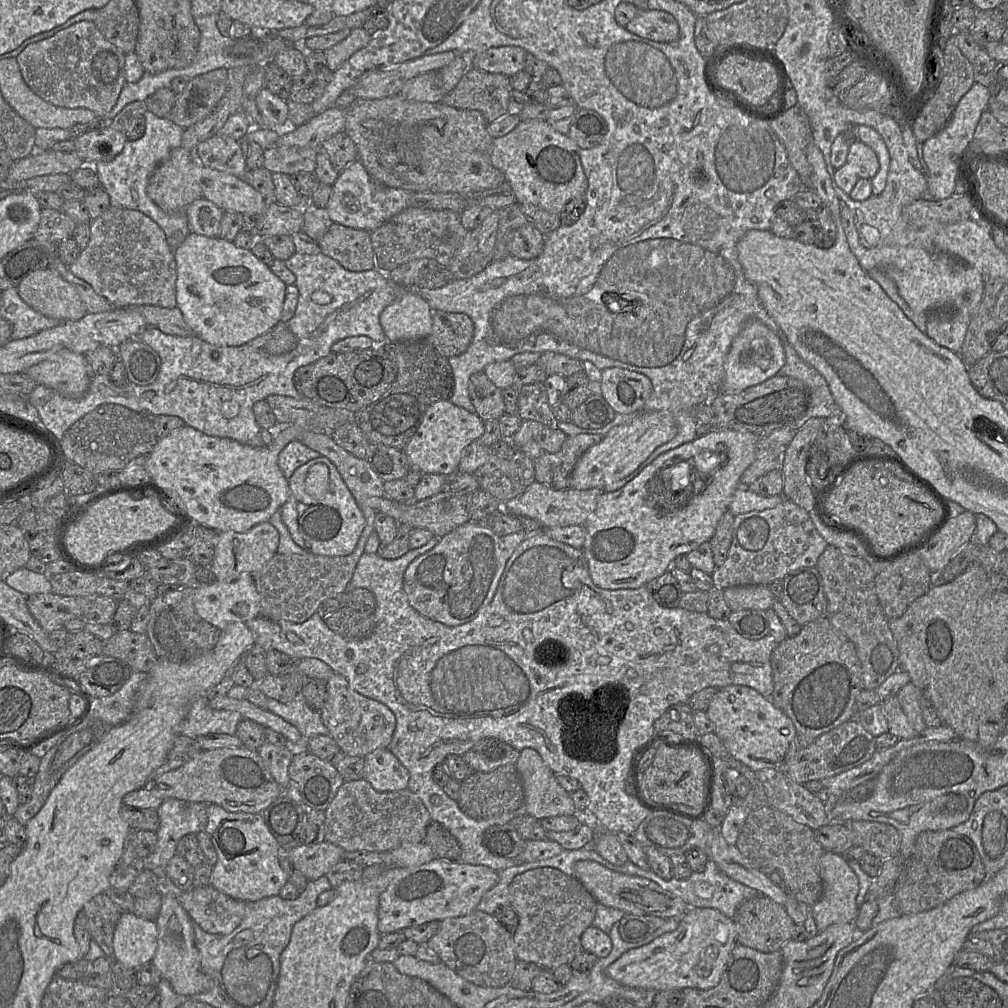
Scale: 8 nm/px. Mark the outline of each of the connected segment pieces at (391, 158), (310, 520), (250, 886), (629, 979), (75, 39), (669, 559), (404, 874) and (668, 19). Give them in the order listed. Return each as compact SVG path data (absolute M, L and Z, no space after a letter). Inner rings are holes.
M394 95L382 99L356 99L346 110L344 132L352 139L357 147L357 160L363 164L369 175L379 183L410 192L455 192L469 196L477 192L497 188L505 182L503 173L494 167L491 162L494 138L488 132L488 124L482 113L477 110L458 109L442 102L430 103L411 101L405 99L401 95Z
M319 456L298 467L289 478L289 498L281 507L281 517L293 541L305 551L323 556L345 556L352 553L365 527L365 517L336 466Z
M208 804L207 824L204 832L210 837L217 853L211 885L229 897L253 902L279 894L288 882L281 867L281 850L269 831L262 814L233 813L216 804Z
M689 908L678 927L650 943L632 948L606 968L606 974L620 985L660 992L715 987L736 944L737 928L733 918L713 908Z
M80 21L54 36L28 45L17 57L29 88L45 101L65 108L86 108L104 118L115 106L126 81L125 54L111 44L93 21Z
M783 427L773 430L770 434L766 436L759 436L749 431L740 431L734 429L710 430L709 432L695 438L690 442L684 443L674 449L668 450L660 454L651 463L644 467L637 476L635 476L622 488L615 491L603 492L598 499L594 513L584 524L586 535L583 547L581 548L586 558L589 574L594 584L596 584L600 588L610 590L640 588L646 585L649 581L661 576L662 574L670 570L676 557L680 555L687 555L689 552L699 547L702 543L709 542L715 534L716 527L720 518L724 515L724 513L728 511L733 494L739 488L741 475L754 462L757 448L773 449L773 447L777 446L787 446L793 439L795 431L797 430L792 430L790 428ZM712 454L715 455L715 459L717 460L717 462L715 468L711 468L709 470L707 468L706 458ZM693 461L697 466L698 471L696 480L692 486L692 491L690 494L688 494L686 492L683 492L683 490L684 488L686 488L688 476L691 475L691 469L693 469Z
M440 858L417 867L389 867L389 884L379 896L378 931L383 935L434 920L466 916L477 909L482 896L498 880L498 872L487 866Z
M639 10L625 28L639 37L655 42L669 43L679 38L676 19L663 10Z

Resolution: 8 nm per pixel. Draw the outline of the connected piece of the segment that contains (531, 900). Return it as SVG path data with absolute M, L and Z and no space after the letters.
M541 867L516 875L509 886L510 905L518 916L518 926L512 934L517 961L534 963L553 970L570 964L582 951L581 936L593 924L597 911L597 901L580 881L552 867Z

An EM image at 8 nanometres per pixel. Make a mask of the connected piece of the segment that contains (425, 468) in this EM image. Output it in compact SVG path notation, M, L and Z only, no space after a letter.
M450 400L431 404L415 434L403 448L410 467L419 469L423 474L453 476L464 450L484 434L484 422L476 414L458 407Z

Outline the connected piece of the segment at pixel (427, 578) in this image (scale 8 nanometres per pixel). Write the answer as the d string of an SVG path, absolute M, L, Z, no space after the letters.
M484 523L459 525L407 567L404 591L410 605L449 627L472 621L492 602L509 558L527 536L526 531L499 536Z

